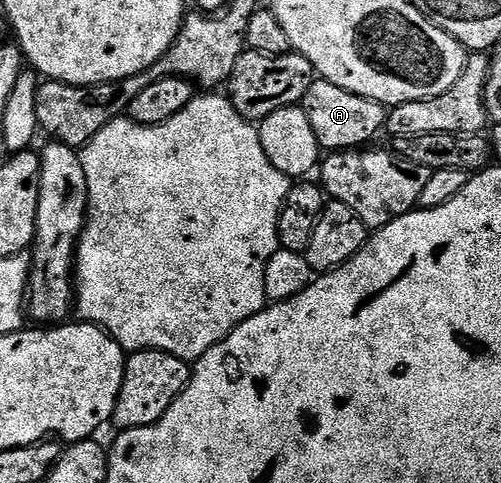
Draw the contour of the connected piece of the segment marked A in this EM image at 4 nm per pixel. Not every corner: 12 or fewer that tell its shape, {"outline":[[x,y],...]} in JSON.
{"outline":[[320,78],[301,106],[327,153],[366,148],[384,104]]}

